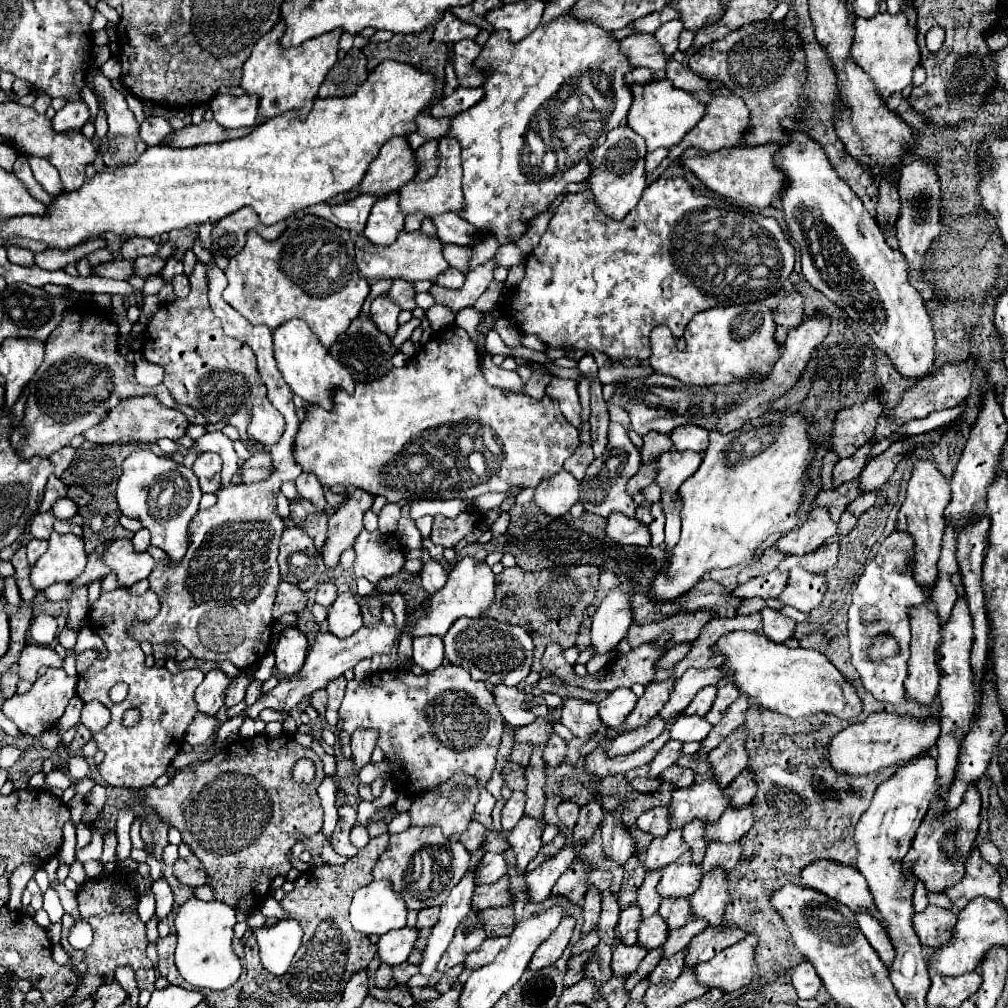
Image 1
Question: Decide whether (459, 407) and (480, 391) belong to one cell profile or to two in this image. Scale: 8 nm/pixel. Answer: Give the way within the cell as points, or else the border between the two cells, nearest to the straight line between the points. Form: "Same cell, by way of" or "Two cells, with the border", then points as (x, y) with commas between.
Same cell, by way of (466, 396)

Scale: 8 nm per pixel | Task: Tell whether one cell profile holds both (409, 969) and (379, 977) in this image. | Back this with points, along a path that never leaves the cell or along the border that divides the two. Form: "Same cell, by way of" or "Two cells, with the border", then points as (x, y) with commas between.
Two cells, with the border (392, 967), (393, 977), (394, 980), (397, 982), (397, 985)

